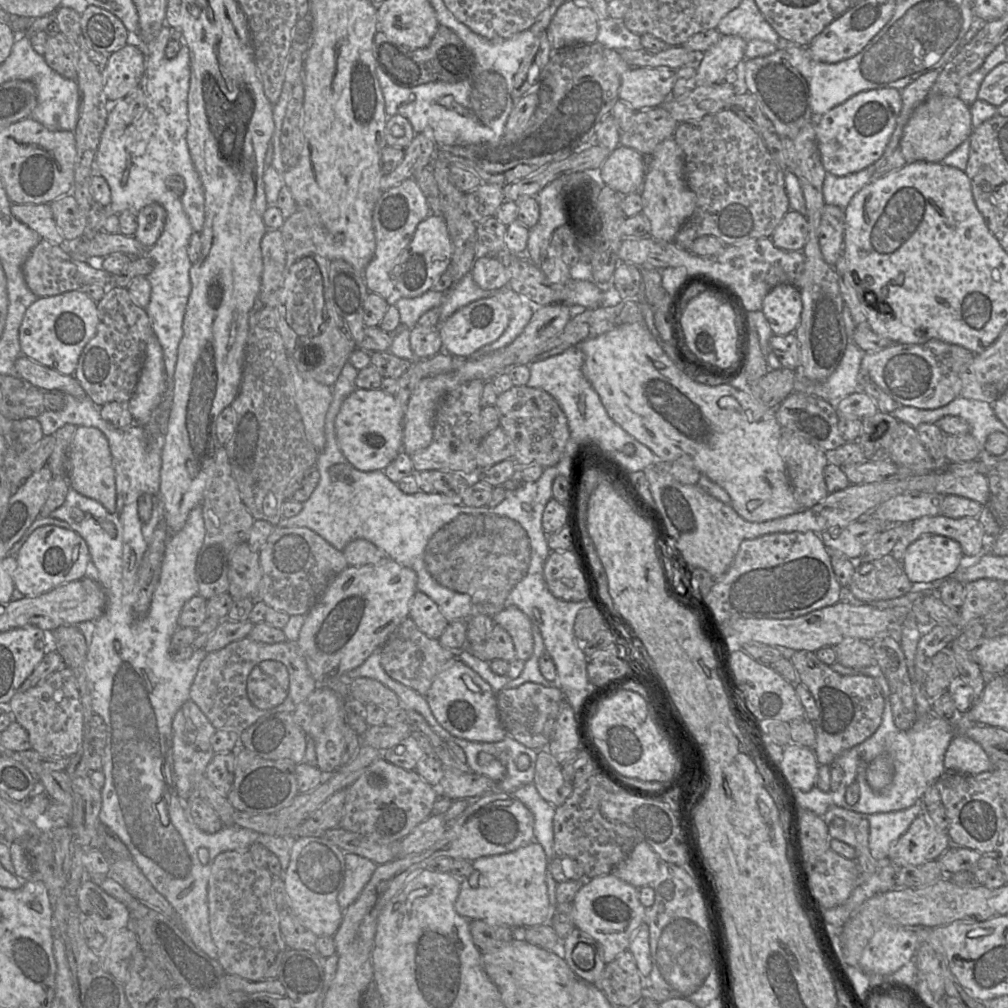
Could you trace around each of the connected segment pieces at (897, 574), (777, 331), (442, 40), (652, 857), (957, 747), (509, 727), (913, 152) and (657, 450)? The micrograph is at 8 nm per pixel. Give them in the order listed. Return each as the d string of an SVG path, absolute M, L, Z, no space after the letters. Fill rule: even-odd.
M888 554L872 562L856 562L848 590L861 602L884 601L909 594L912 582L902 563Z
M789 283L772 288L764 297L761 311L774 335L783 336L797 329L803 309L800 290Z
M439 25L430 44L420 49L408 49L388 39L382 31L374 36L373 54L376 67L379 65L393 83L404 88L413 88L431 82L457 83L465 80L473 68L473 57L463 41L449 28Z
M640 841L631 853L611 873L636 887L650 885L657 877L660 858L645 841Z
M956 733L946 750L944 767L946 771L976 775L991 771L992 759L977 742Z
M527 682L513 689L503 689L496 694L498 716L508 735L534 751L546 750L554 734L555 723L566 700L558 687L544 687Z
M927 96L906 123L899 149L906 163L939 163L962 142L969 139L972 130L970 107L959 97Z
M644 321L620 325L576 347L584 357L582 372L599 395L610 418L647 446L658 461L674 461L695 467L728 492L731 506L747 521L764 522L800 510L779 453L782 427L776 419L776 409L760 403L745 387L733 387L729 382L709 386L691 379L669 358Z

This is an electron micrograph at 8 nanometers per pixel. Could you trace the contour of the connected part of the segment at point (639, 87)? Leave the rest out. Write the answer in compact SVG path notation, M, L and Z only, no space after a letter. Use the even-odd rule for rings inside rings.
M631 67L622 77L618 98L635 111L661 106L671 95L675 70Z

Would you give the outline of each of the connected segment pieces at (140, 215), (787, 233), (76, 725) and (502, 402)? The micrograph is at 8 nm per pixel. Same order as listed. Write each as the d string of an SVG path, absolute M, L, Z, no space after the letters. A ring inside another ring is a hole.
M151 203L137 213L137 231L134 237L150 249L160 237L166 220L166 210L158 203Z
M789 210L774 229L773 244L786 251L802 251L808 238L808 220L795 210Z
M66 667L24 692L18 691L9 702L15 722L28 733L31 750L47 757L72 757L83 744L83 713L77 683Z
M513 386L498 395L494 405L500 418L500 427L514 444L514 461L520 467L556 465L570 437L567 418L557 401L546 391L523 386Z

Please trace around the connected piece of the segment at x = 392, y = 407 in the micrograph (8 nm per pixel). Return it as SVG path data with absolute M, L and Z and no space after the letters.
M356 388L343 401L335 419L335 434L340 450L358 470L384 470L403 450L404 412L395 396L380 388Z

